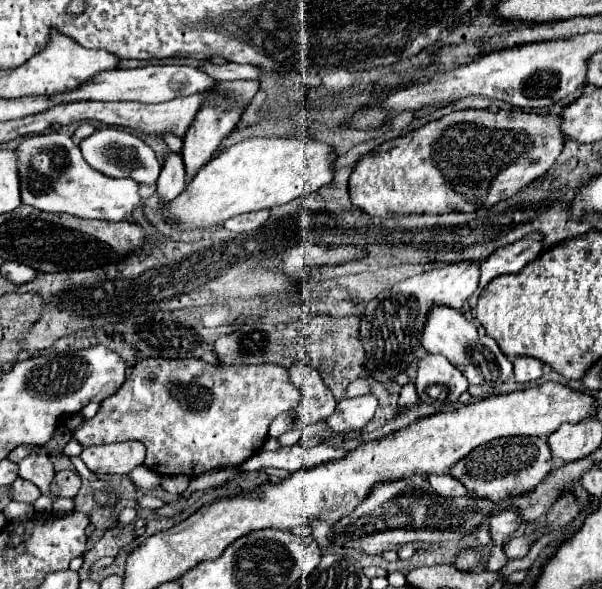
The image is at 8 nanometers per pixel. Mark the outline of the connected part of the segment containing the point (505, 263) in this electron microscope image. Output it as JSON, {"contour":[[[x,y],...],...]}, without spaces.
{"contour":[[[532,232],[522,240],[498,248],[488,260],[480,264],[480,288],[476,296],[486,288],[486,284],[500,274],[516,274],[520,272],[532,258],[536,258],[544,250],[544,234]]]}

